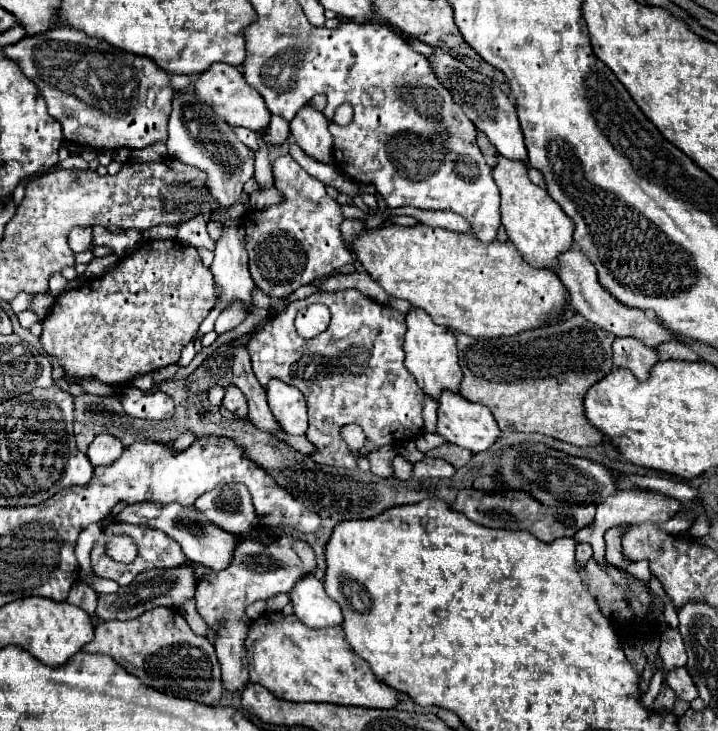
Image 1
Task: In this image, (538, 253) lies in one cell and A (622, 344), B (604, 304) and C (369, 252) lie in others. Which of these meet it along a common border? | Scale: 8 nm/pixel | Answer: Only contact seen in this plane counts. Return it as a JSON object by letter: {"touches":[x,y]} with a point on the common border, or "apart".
{"A":"apart","B":{"touches":[558,255]},"C":{"touches":[525,260]}}

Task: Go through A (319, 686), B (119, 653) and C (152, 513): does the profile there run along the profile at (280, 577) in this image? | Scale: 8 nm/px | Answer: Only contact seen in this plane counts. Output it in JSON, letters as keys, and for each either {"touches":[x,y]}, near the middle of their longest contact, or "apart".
{"A":{"touches":[247,650]},"B":{"touches":[220,666]},"C":{"touches":[230,559]}}

